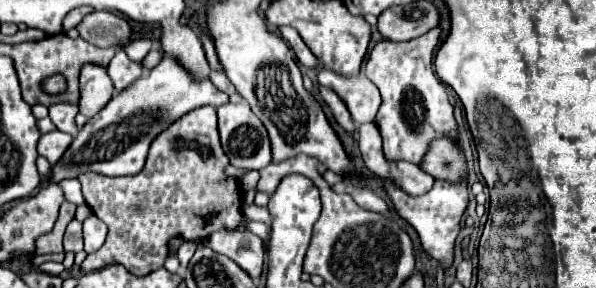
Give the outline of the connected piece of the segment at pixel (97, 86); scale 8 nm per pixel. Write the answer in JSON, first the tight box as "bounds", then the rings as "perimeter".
{"bounds":[80,65,114,119],"perimeter":[[[84,65],[80,75],[80,113],[88,119],[94,117],[104,105],[112,99],[114,85],[106,73],[106,69],[100,69],[98,65]]]}

